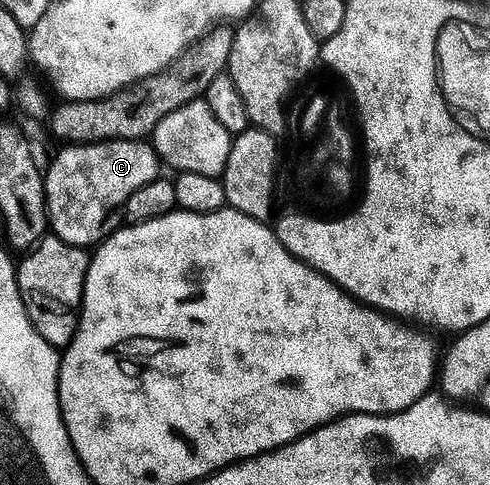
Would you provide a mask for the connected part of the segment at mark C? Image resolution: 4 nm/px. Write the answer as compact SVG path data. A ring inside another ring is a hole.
M116 139L113 141L96 141L94 143L71 143L59 153L59 158L49 165L49 181L55 184L57 192L63 196L63 209L67 217L75 225L54 226L56 238L75 239L79 229L83 233L95 233L107 220L111 213L124 208L141 187L153 183L161 176L159 169L160 154L154 144L147 145L140 139Z

